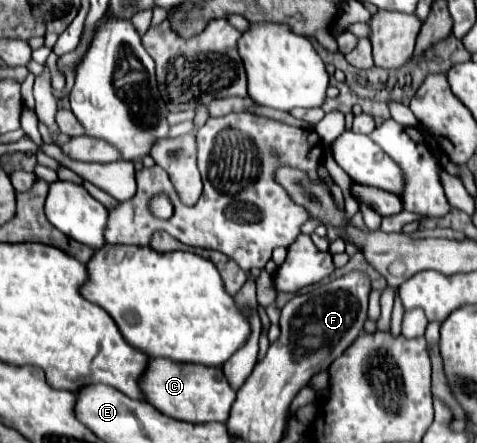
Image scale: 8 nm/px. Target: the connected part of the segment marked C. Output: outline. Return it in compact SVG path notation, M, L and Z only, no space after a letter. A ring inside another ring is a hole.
M151 359L147 369L139 379L139 389L145 395L145 401L151 403L157 411L189 423L225 423L235 399L235 391L229 387L223 371L219 367L201 367L197 363L177 363L171 359Z

